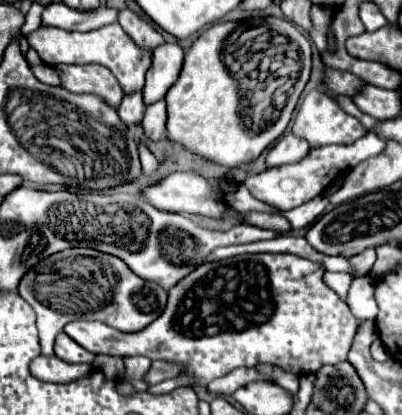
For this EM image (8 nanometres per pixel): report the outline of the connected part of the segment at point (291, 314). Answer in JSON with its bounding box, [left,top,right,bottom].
[64,253,358,385]

